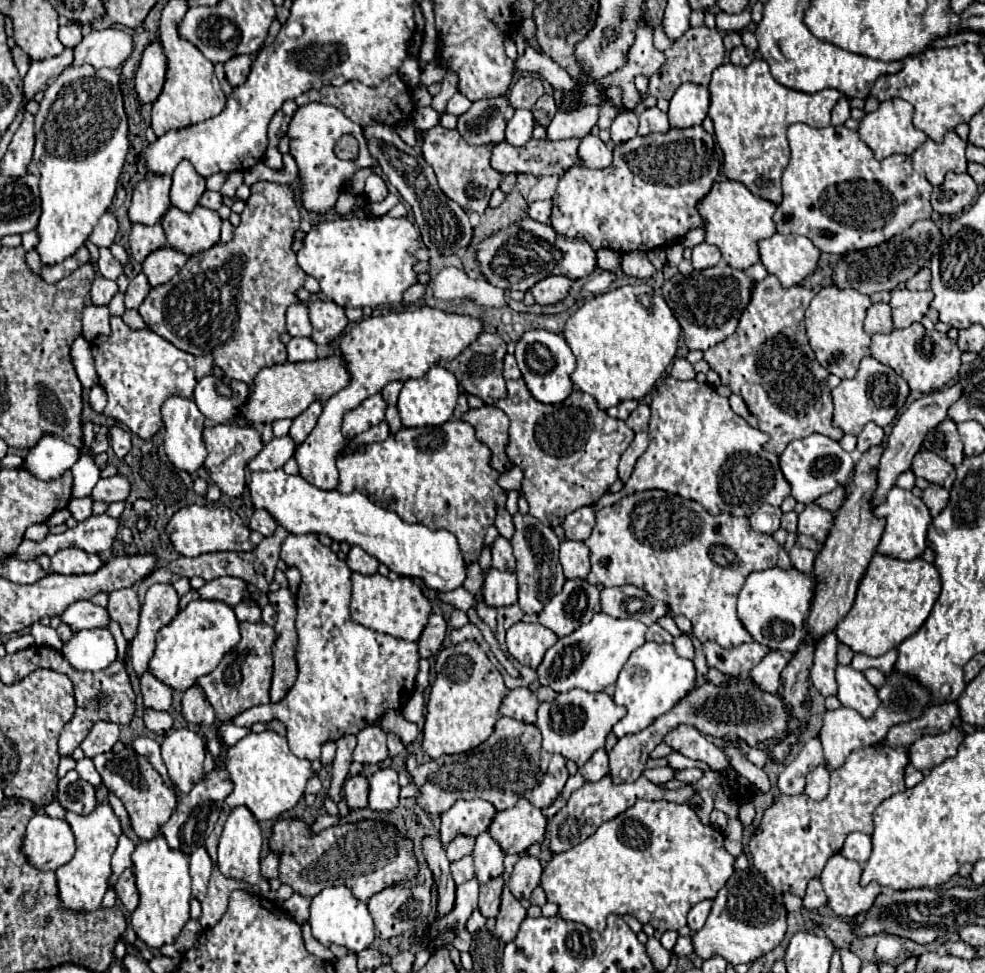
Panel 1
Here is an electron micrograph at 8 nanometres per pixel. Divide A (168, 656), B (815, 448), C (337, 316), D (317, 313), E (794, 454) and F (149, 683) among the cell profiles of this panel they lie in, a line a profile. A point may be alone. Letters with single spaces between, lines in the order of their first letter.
A
B E
C D
F

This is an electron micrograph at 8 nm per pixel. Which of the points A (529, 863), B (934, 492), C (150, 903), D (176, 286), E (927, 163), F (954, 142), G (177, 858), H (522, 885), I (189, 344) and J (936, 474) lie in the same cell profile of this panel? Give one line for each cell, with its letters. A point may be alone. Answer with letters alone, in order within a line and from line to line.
A H
B
C G
D I
E F
J

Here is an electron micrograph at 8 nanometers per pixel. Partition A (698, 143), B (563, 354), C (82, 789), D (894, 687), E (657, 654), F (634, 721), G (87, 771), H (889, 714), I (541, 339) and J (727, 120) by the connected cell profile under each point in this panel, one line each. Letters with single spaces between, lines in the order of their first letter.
A
B I
C
D H
E F
G
J

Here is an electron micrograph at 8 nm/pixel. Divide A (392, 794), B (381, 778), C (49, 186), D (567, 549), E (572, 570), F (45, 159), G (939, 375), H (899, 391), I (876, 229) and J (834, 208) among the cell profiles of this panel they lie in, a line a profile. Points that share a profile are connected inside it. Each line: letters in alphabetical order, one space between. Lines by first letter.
A B
C F
D E
G
H
I J

